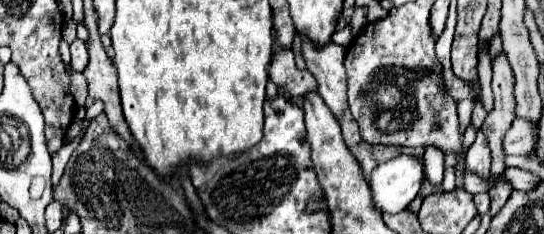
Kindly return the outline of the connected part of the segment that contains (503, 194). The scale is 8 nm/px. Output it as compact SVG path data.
M497 180L497 184L489 190L489 196L491 196L491 208L489 208L489 214L495 214L497 208L501 208L501 206L507 202L507 198L509 198L511 192L513 192L513 188L511 188L509 182Z

